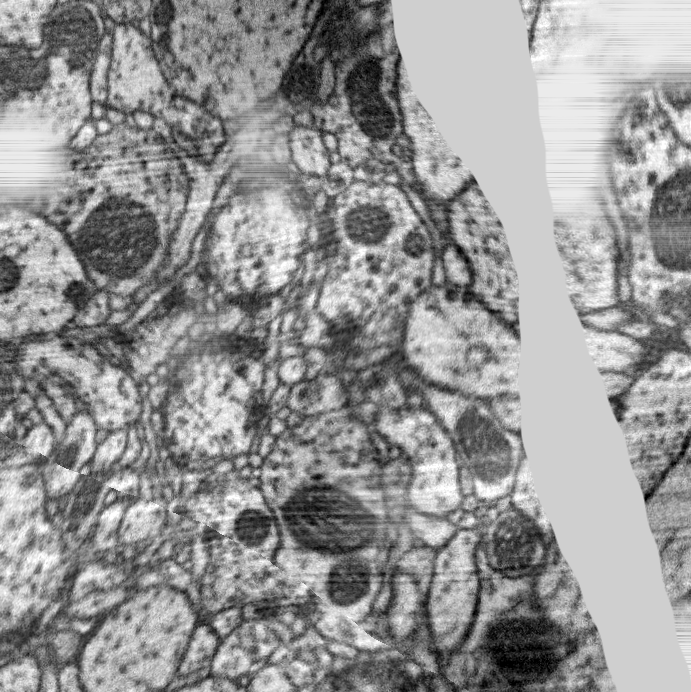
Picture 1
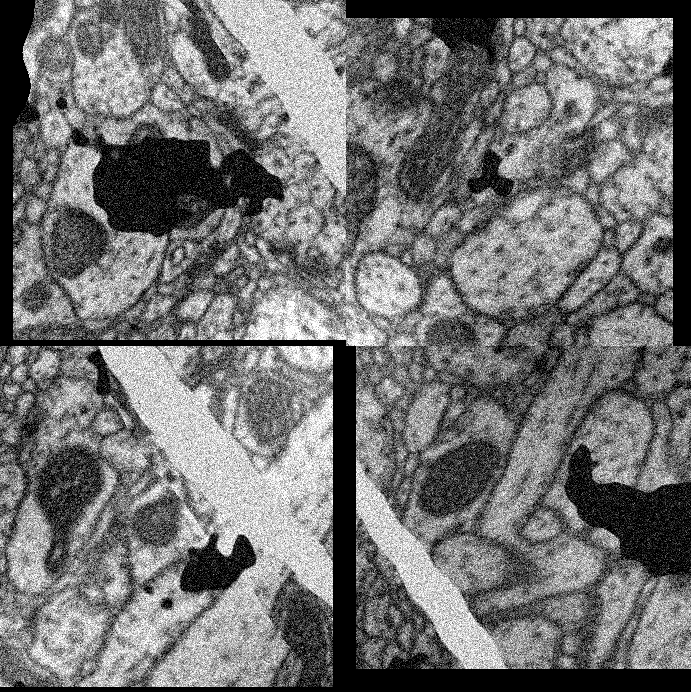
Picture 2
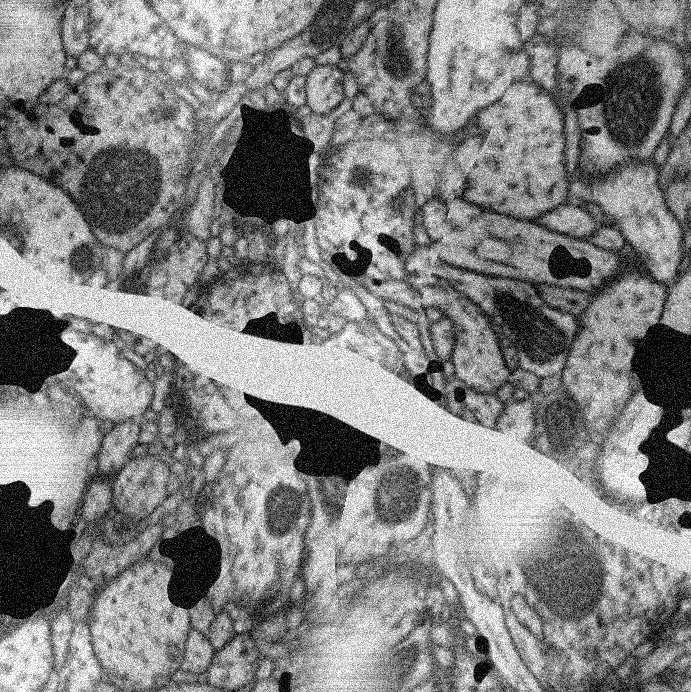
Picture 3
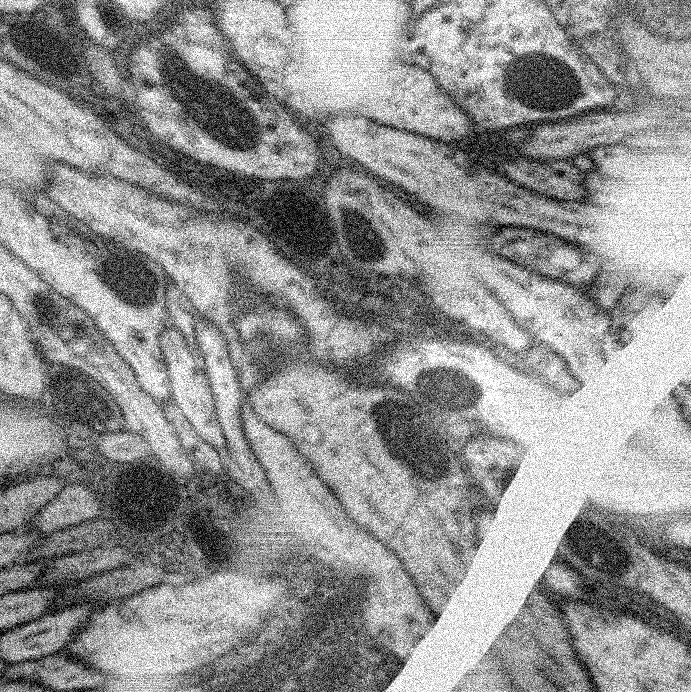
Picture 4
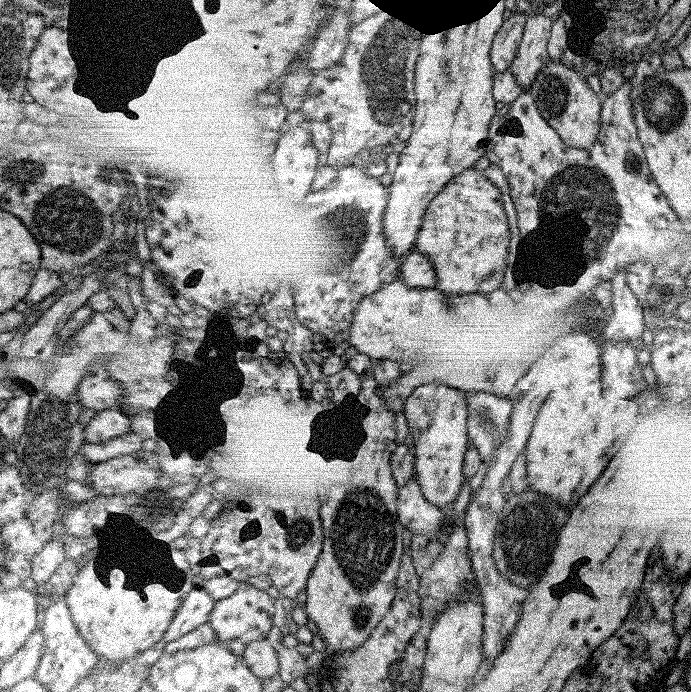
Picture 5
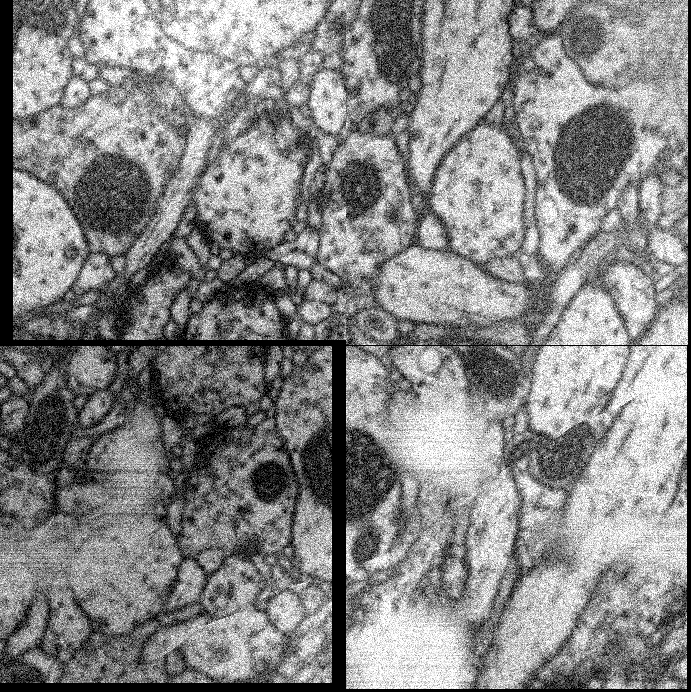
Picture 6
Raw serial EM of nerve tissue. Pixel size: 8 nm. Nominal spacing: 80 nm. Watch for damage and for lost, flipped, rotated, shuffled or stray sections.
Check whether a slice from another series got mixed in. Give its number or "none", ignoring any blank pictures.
4

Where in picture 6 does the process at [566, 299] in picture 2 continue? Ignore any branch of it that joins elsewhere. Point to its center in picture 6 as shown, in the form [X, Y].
[188, 585]

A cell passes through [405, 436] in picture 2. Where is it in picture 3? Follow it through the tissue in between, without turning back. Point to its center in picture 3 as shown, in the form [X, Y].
[325, 86]

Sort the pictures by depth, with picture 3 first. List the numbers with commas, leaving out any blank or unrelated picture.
3, 1, 6, 5, 2

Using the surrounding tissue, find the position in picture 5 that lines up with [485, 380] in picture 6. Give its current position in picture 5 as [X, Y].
[480, 435]

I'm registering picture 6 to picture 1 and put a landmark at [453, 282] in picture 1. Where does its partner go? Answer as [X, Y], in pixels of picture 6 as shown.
[429, 246]

